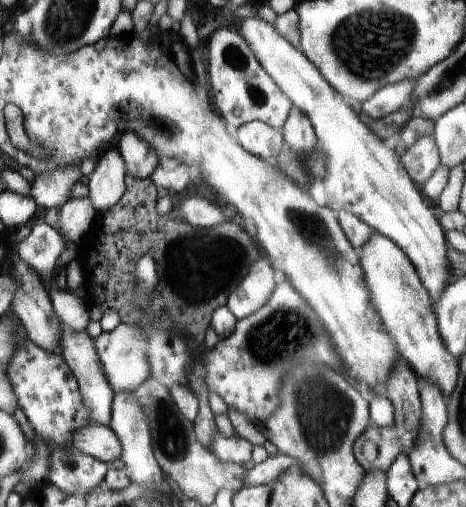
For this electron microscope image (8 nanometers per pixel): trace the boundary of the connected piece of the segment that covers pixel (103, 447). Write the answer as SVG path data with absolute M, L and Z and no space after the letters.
M93 423L78 432L73 443L76 444L77 451L83 451L85 455L91 455L108 464L124 458L124 444L110 425Z

